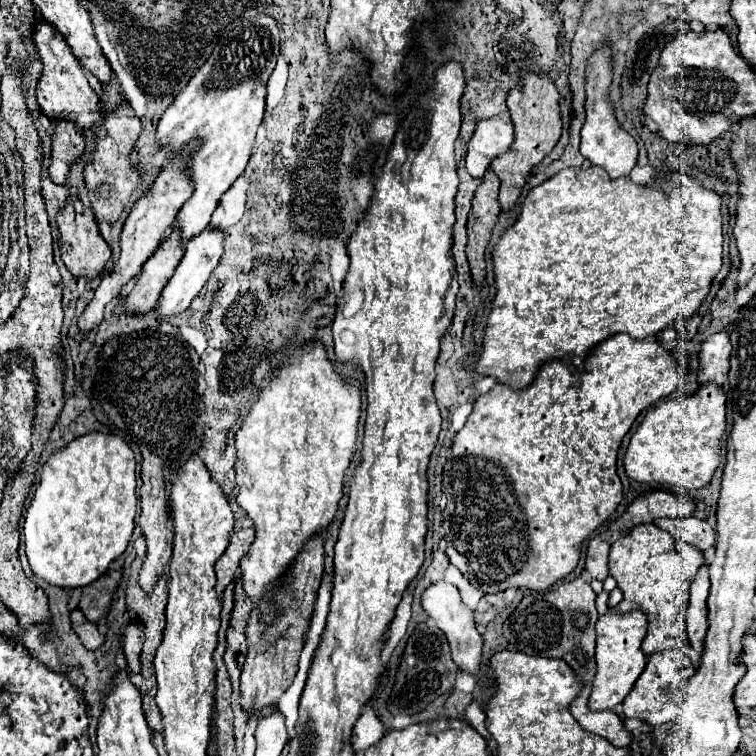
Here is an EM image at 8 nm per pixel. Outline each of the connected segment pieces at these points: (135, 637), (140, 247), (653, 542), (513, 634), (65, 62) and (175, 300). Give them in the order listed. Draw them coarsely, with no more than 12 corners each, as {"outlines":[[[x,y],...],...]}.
{"outlines":[[[136,624],[124,630],[124,654],[132,674],[140,672],[144,632]],[[182,158],[130,210],[120,258],[78,316],[98,328],[106,304],[140,272],[192,194]],[[654,524],[610,548],[618,614],[642,610],[646,656],[686,648],[704,562]],[[584,578],[528,592],[504,620],[512,650],[594,678],[596,594]],[[46,20],[32,32],[44,114],[80,128],[104,120],[64,36]],[[208,226],[184,246],[156,304],[180,314],[222,256],[222,232]]]}

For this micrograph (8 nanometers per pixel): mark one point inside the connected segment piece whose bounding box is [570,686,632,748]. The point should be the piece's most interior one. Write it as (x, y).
(606, 724)

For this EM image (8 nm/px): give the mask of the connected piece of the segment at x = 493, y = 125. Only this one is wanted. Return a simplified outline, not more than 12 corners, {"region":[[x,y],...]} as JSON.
{"region":[[498,116],[480,120],[468,142],[466,170],[482,178],[506,152],[514,128]]}

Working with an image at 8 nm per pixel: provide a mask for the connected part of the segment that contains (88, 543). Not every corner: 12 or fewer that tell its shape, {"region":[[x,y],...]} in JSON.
{"region":[[90,432],[46,462],[32,572],[84,588],[126,550],[136,460]]}

